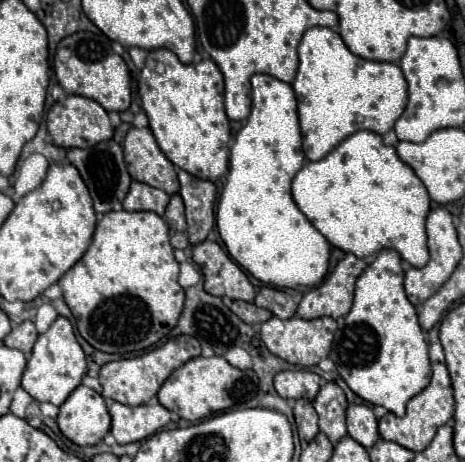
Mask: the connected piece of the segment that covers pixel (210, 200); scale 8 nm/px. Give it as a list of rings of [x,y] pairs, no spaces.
[[[177,169],[179,175],[179,183],[181,183],[181,191],[179,195],[185,201],[185,218],[189,225],[189,242],[197,245],[201,241],[205,241],[207,233],[211,231],[213,223],[215,223],[215,213],[213,213],[213,205],[215,205],[215,185],[211,181],[199,179],[189,175],[183,169]]]

